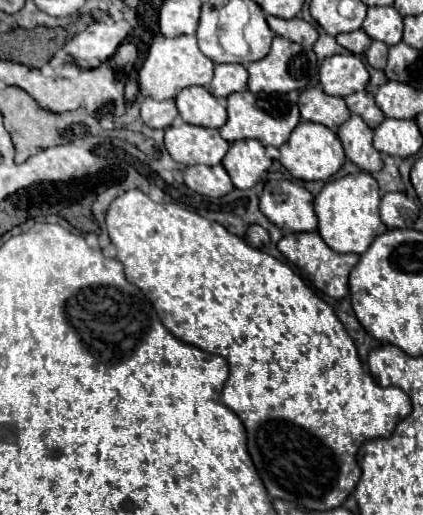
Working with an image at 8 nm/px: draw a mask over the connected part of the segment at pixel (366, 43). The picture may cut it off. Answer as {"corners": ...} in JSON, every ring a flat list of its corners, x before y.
{"corners":[[362,29,352,31,352,33,340,33,340,35,336,37,336,41,338,41,344,49,352,51,354,55,362,55,362,53,370,47,370,43,372,43,372,39,370,39]]}

